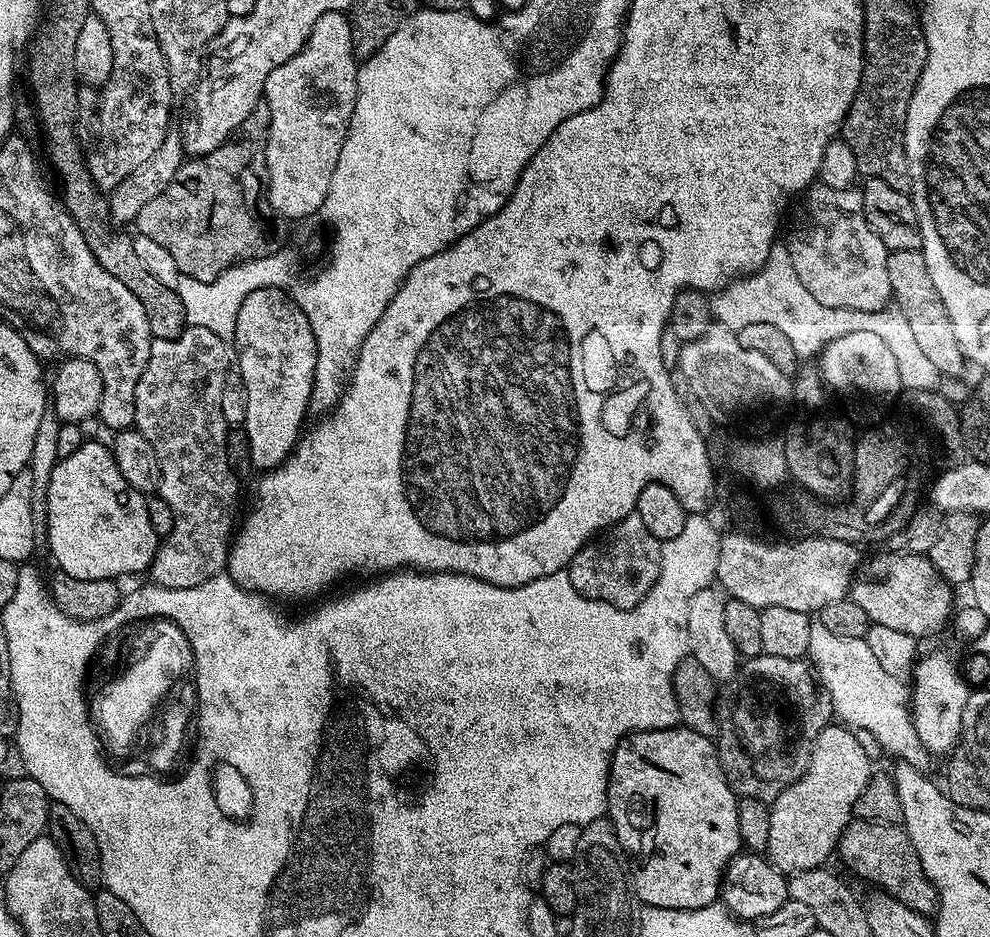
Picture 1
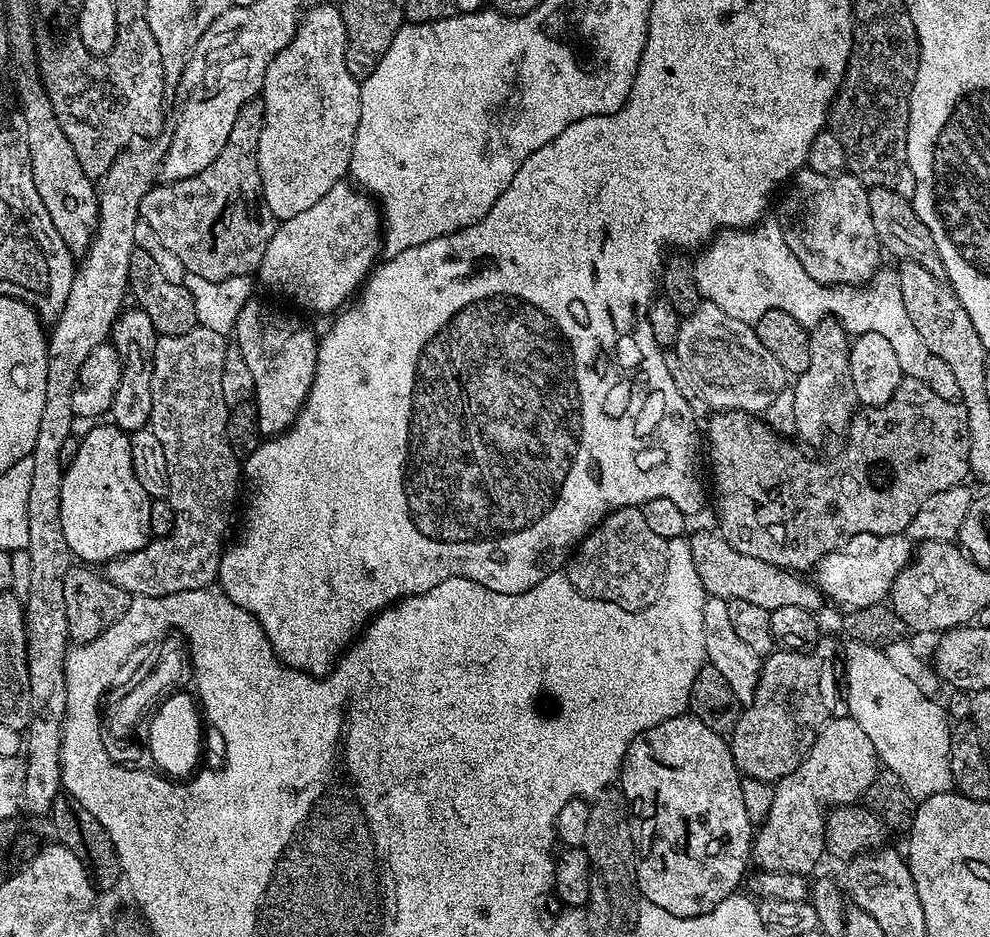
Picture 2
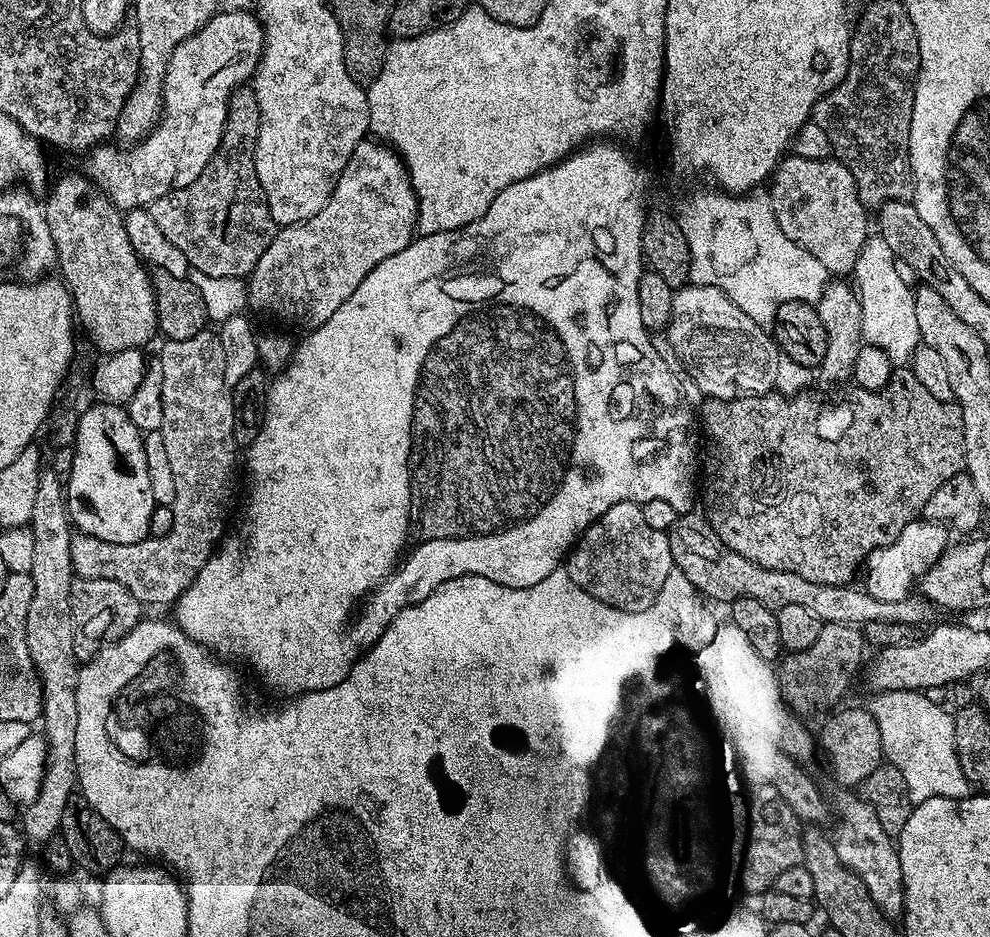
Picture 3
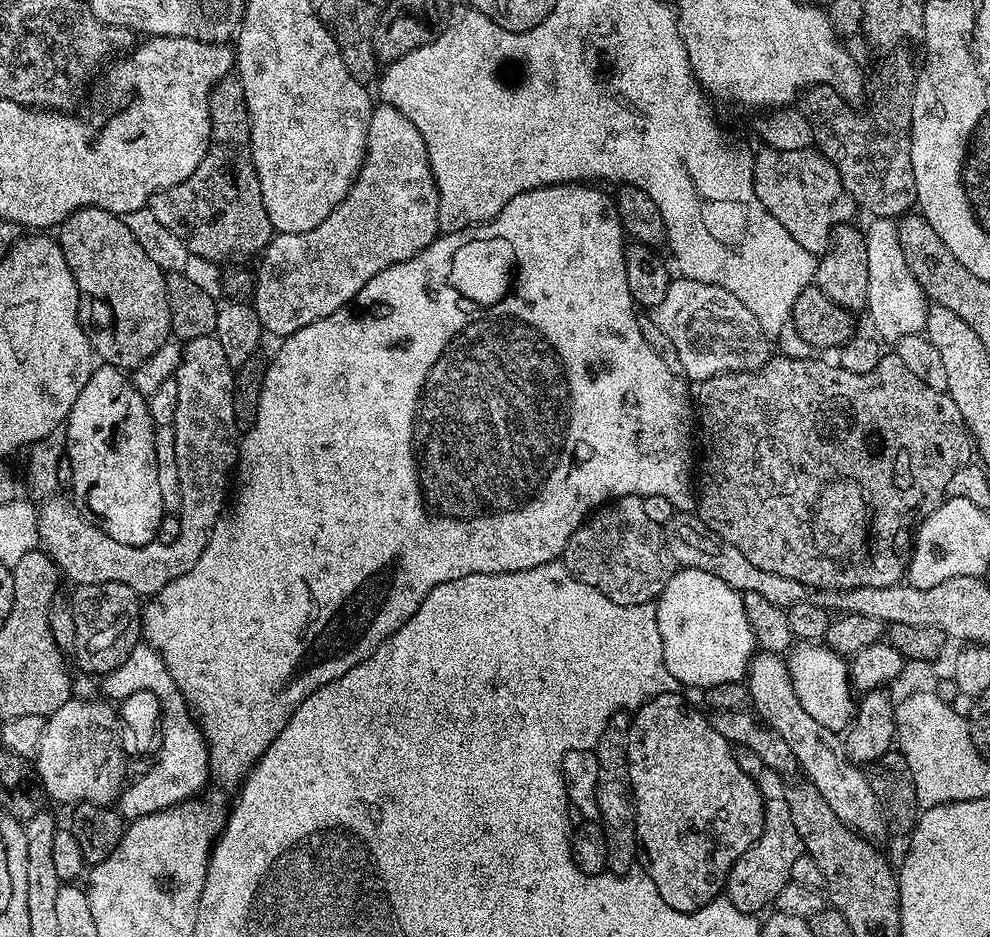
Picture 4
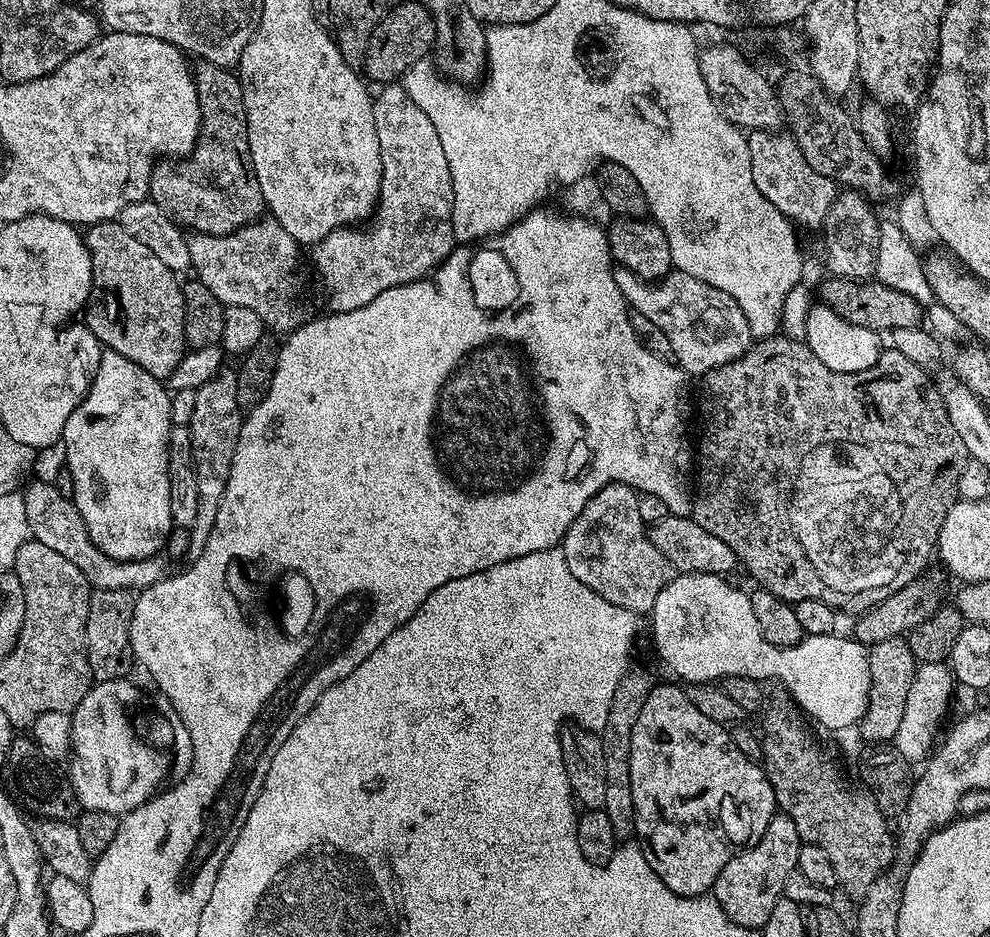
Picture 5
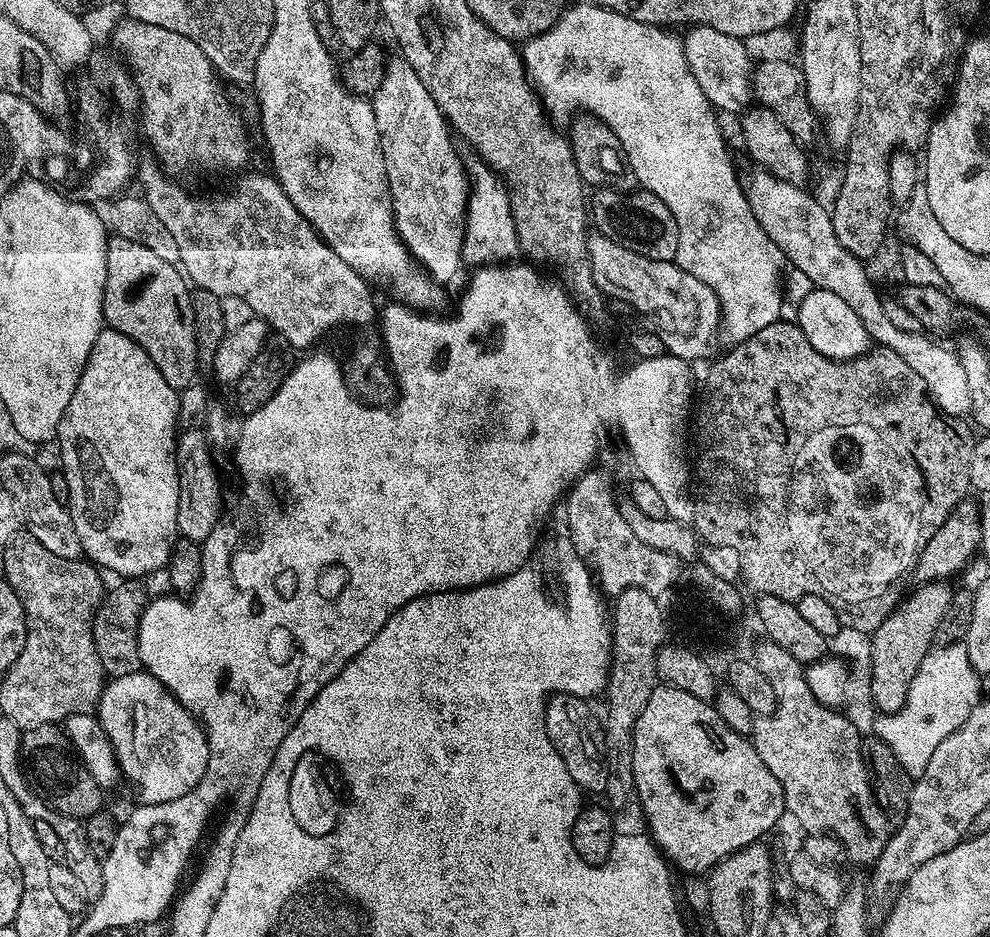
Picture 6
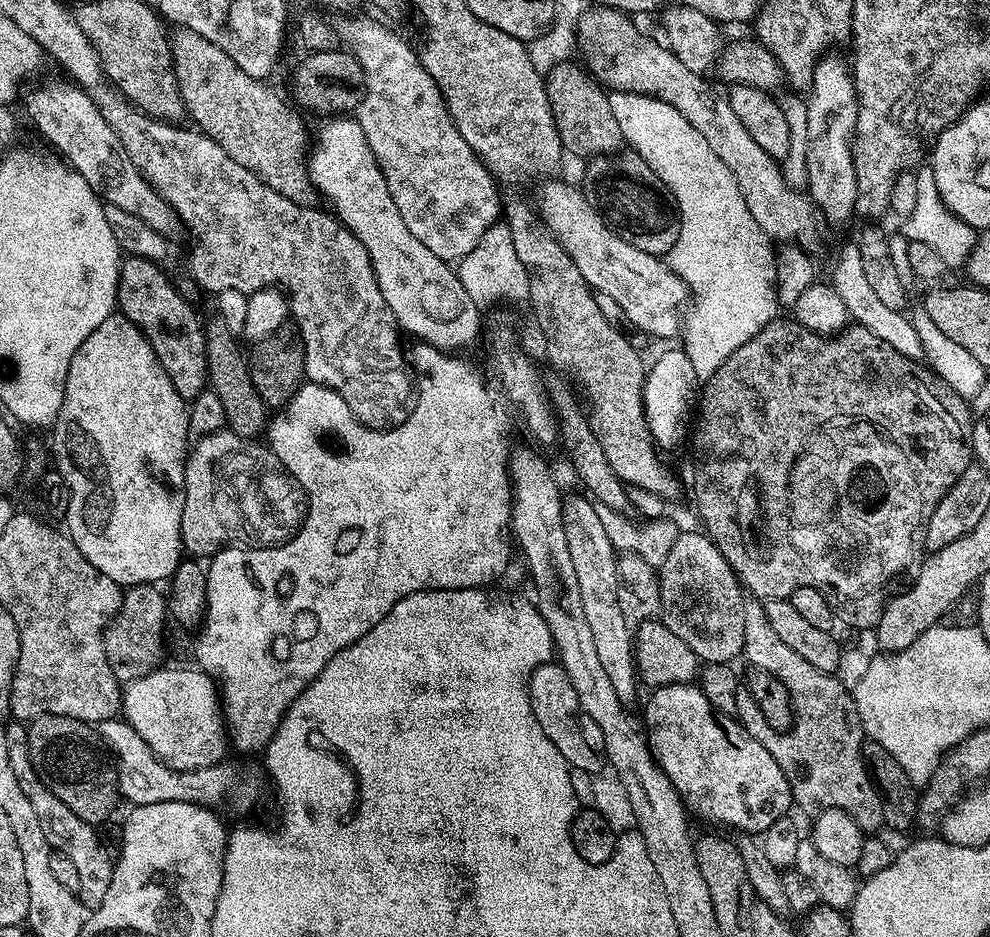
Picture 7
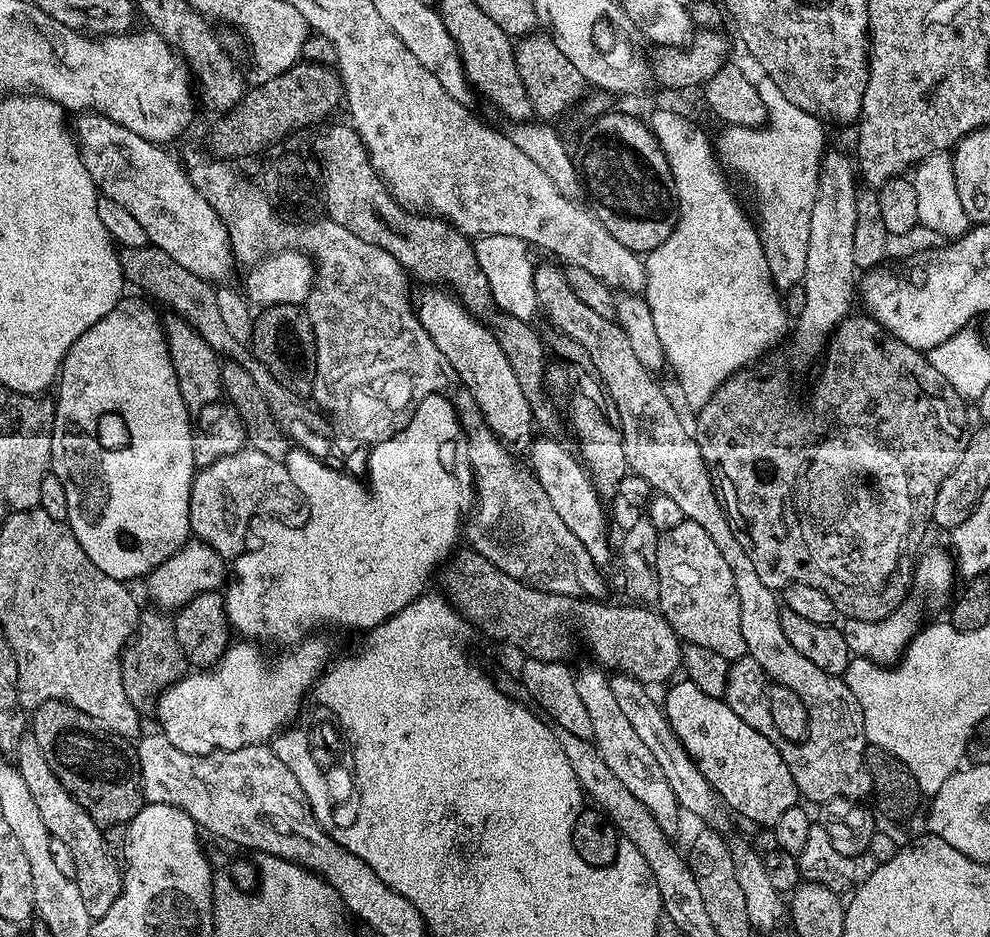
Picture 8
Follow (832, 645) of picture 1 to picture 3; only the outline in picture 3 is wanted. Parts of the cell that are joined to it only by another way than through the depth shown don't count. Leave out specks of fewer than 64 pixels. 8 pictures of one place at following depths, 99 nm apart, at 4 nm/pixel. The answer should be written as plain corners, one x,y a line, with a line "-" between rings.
910,690
876,692
873,697
872,701
867,701
866,707
879,724
885,757
895,768
902,770
902,778
906,778
906,790
913,805
939,796
961,797
969,795
970,778
960,765
960,759
956,753
956,722
953,713
947,707
934,705
920,690
914,692

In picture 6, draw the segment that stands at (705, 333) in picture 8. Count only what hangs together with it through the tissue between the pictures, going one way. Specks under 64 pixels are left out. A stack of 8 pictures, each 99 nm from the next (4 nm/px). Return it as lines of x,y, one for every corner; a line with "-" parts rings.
595,2
576,4
573,8
571,5
565,7
564,11
560,13
558,22
554,27
538,34
532,40
523,41
524,70
527,72
529,80
531,80
533,88
536,89
547,115
557,125
564,123
564,125
567,125
577,114
584,113
594,116
606,126
610,126
610,130
618,138
618,142
634,170
636,184
643,191
653,192
662,202
666,202
670,214
674,214
674,222
678,222
678,250
674,263
686,274
694,274
694,278
698,278
698,282
706,282
706,286
710,286
710,290
716,292
716,296
720,300
722,336
732,340
728,342
733,345
738,345
746,338
758,334
758,330
762,330
762,326
770,326
780,319
782,273
785,271
783,268
786,268
786,261
784,252
778,250
778,246
766,234
766,230
762,230
762,226
758,226
758,218
754,218
754,214
750,210
750,202
746,202
746,194
744,193
741,177
738,175
738,168
736,172
736,164
732,161
731,154
728,153
727,142
724,141
724,132
720,129
719,122
716,121
717,113
714,111
711,102
706,98
706,94
702,94
702,86
698,86
694,74
690,74
690,66
686,62
686,54
684,53
683,39
679,35
675,36
672,32
675,31
658,24
634,22
634,18
626,18
614,10
606,10

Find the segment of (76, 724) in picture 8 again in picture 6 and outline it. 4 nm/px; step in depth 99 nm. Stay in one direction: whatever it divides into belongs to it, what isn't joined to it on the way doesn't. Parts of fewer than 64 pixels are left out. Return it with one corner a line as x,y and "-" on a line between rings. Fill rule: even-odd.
43,724
25,728
20,733
20,762
24,775
35,785
36,792
62,816
81,822
101,811
105,793
90,770
80,763
63,727
-
104,795
104,796
103,796

